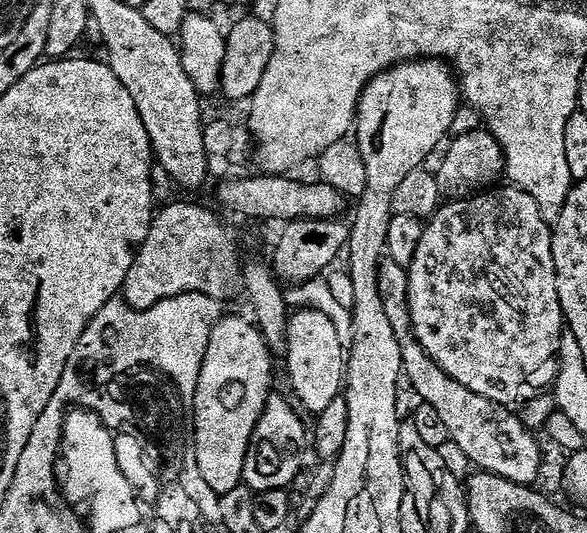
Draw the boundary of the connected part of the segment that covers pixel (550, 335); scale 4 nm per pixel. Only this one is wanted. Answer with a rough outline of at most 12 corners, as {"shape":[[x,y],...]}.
{"shape":[[524,189],[441,204],[412,333],[511,406],[566,336],[552,229]]}

